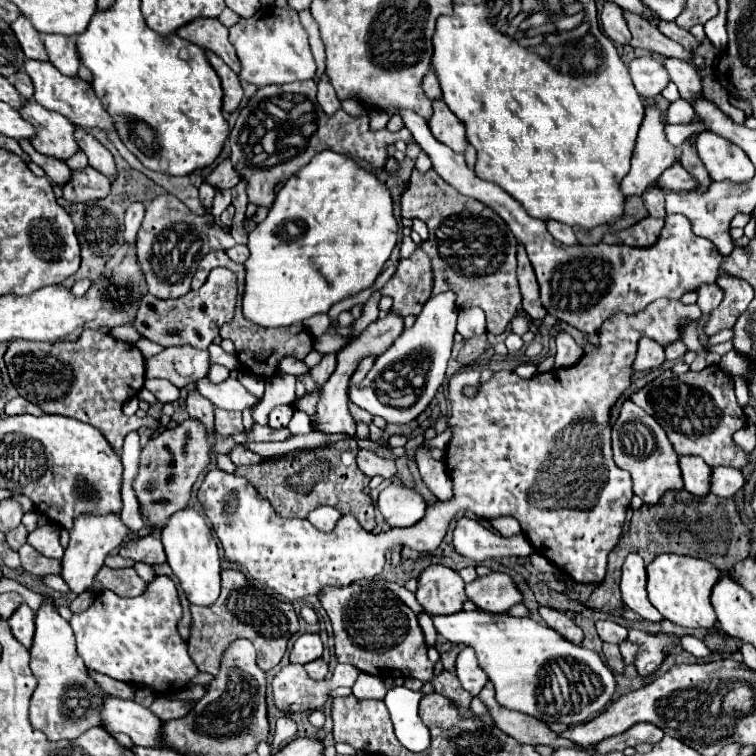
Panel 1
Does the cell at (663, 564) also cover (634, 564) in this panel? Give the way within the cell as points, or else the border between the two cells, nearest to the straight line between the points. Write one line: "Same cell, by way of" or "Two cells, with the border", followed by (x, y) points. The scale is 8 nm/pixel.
Two cells, with the border (647, 564), (647, 596), (650, 600), (650, 603), (654, 605), (654, 607), (660, 612), (660, 615), (662, 615), (663, 619)

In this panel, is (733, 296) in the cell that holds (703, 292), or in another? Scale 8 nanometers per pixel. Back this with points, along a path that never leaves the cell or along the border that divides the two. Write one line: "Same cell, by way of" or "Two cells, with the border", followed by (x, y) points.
Two cells, with the border (710, 315), (710, 313), (716, 307), (718, 307), (718, 305), (720, 305), (720, 303), (722, 303), (724, 299), (724, 291), (716, 283)

